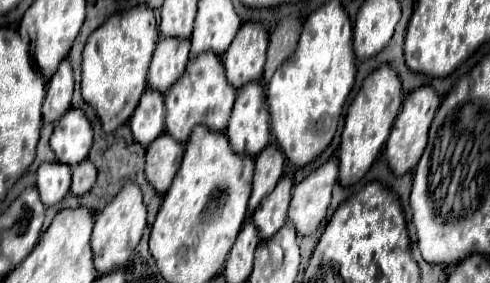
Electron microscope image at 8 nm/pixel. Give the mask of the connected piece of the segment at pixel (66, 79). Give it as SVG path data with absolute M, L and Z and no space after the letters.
M64 59L60 63L60 69L56 71L56 77L52 77L52 81L48 81L46 99L44 99L44 107L42 107L46 123L58 121L70 109L72 91L74 91L74 73L72 73L70 61Z

